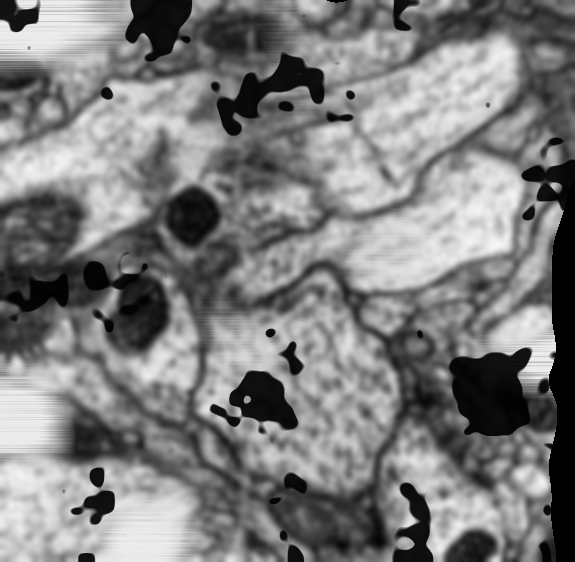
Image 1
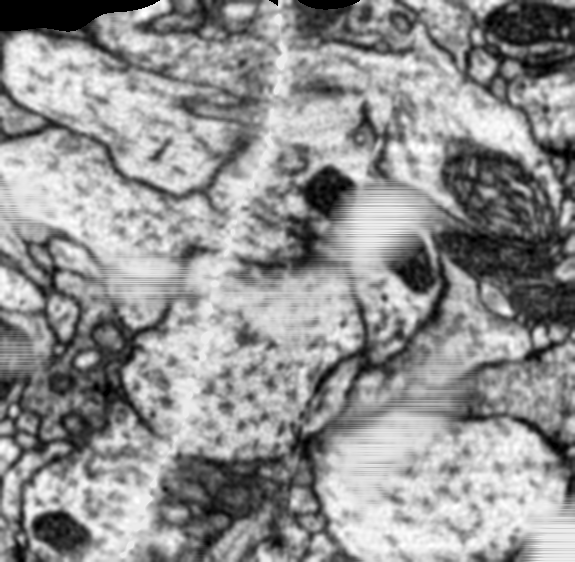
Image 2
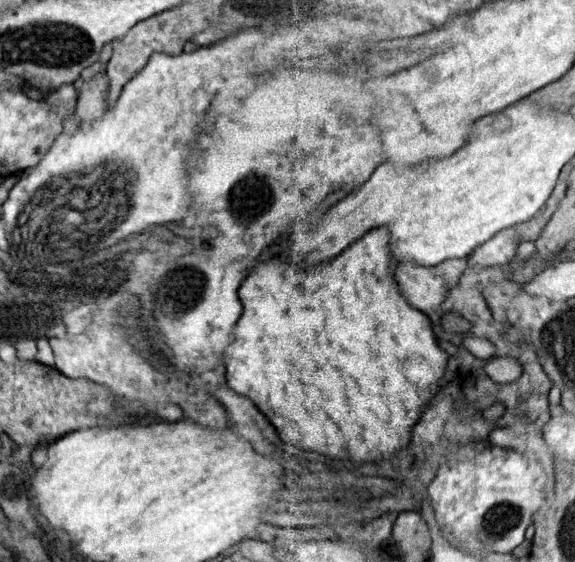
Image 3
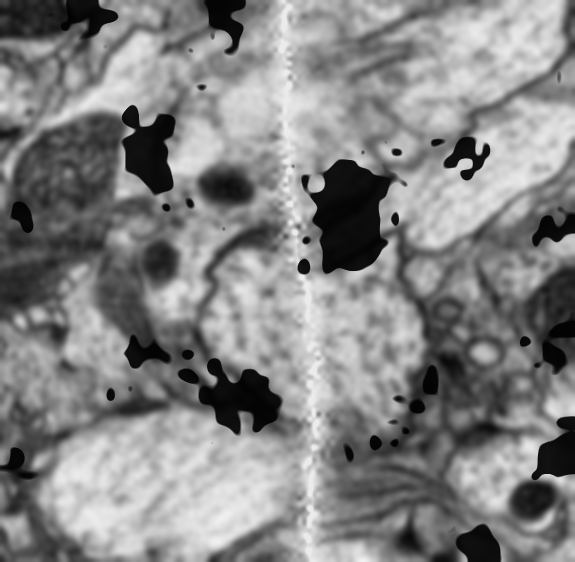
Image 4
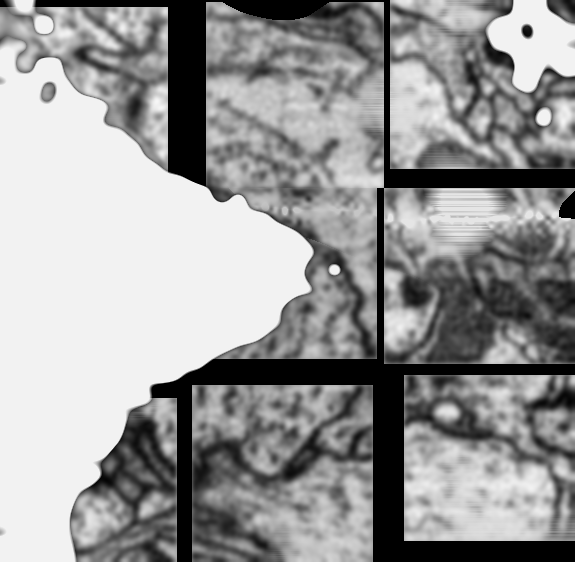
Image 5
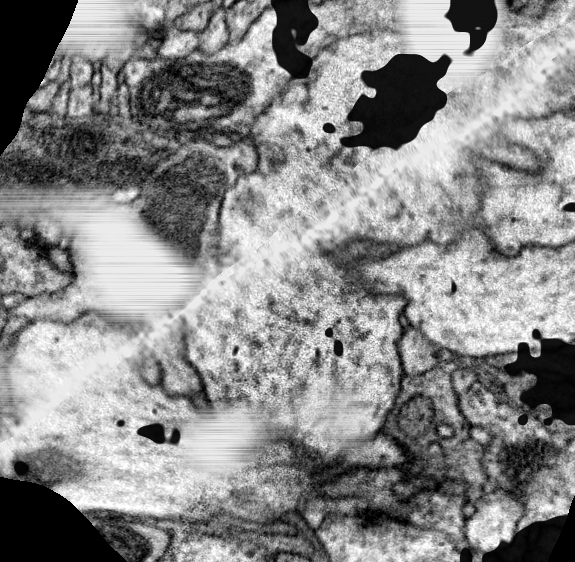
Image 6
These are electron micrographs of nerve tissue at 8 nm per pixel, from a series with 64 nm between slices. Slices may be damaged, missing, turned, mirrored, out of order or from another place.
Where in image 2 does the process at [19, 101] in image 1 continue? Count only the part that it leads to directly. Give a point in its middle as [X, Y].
[509, 65]

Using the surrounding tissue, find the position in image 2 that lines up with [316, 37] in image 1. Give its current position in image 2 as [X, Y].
[234, 43]

